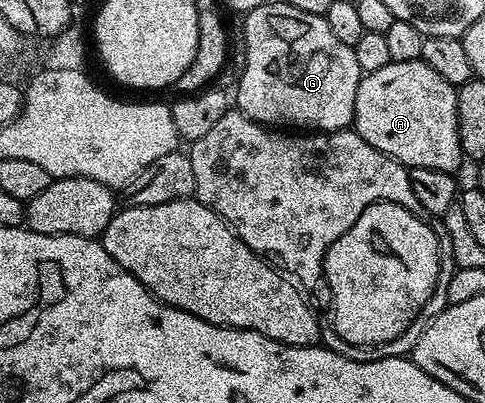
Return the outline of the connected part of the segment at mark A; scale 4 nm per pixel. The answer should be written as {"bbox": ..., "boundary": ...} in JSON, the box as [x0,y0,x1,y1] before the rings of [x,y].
{"bbox":[352,60,465,174],"boundary":[[[423,60],[392,61],[378,71],[361,76],[360,86],[354,99],[354,119],[352,120],[354,132],[362,139],[366,139],[370,147],[382,151],[387,157],[394,158],[408,169],[430,167],[434,171],[455,174],[460,161],[465,160],[458,131],[456,90],[457,86],[451,85]]]}

